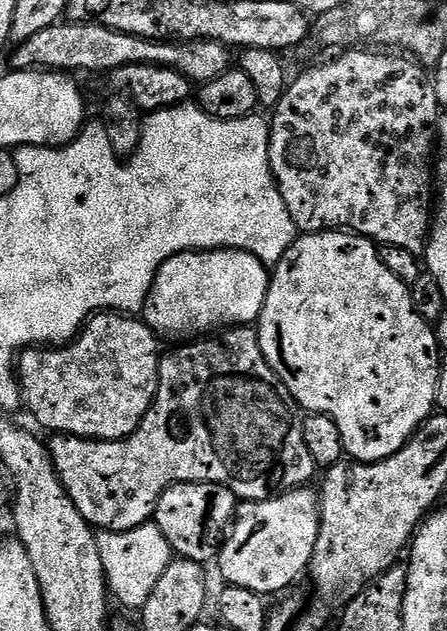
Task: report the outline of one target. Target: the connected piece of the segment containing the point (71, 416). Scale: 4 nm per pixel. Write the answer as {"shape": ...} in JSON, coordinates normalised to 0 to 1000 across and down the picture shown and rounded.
{"shape":[[[221,496],[195,510],[172,534],[159,537],[145,547],[112,547],[101,553],[85,547],[56,552],[36,569],[36,593],[56,650],[67,650],[69,661],[103,681],[103,686],[168,689],[181,696],[284,696],[313,674],[318,662],[331,655],[331,648],[345,639],[345,626],[353,620],[358,555],[353,556],[351,542],[356,544],[356,539],[345,526],[318,510],[315,504],[293,502],[282,496]]]}

